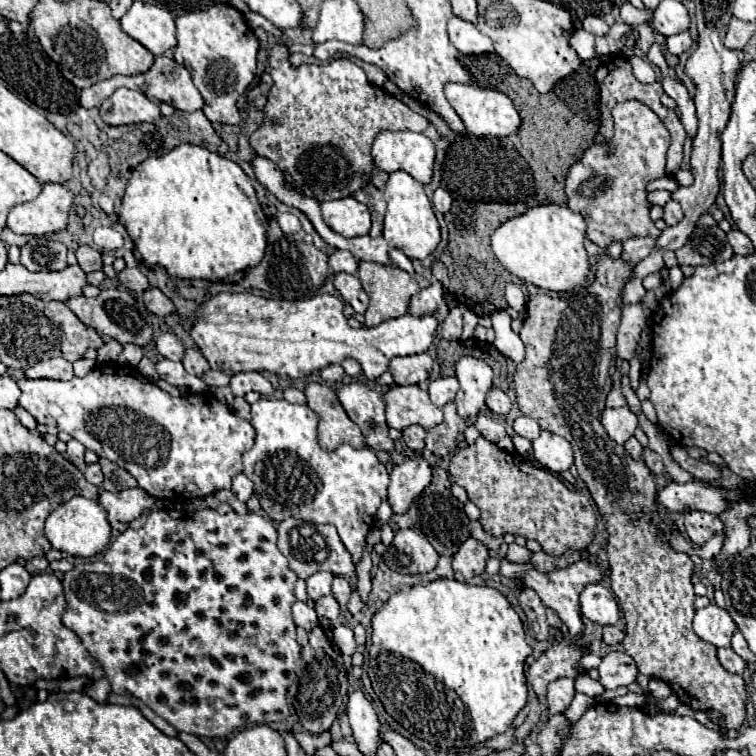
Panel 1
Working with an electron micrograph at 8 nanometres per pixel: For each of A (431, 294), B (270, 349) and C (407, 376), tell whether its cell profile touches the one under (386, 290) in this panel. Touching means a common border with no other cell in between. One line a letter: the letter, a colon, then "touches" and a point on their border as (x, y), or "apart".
A: touches (411, 297)
B: touches (385, 319)
C: apart

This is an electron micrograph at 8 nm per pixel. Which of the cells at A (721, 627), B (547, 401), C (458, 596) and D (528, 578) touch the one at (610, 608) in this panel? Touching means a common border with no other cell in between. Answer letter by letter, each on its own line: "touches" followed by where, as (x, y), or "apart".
A: apart
B: touches (616, 599)
C: apart
D: touches (581, 592)

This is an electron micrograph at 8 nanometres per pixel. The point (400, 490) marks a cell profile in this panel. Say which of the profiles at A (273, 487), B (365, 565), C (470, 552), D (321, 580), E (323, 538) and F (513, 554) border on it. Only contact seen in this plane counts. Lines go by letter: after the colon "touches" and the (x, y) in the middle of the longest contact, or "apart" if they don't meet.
A: touches (387, 486)
B: apart
C: apart
D: apart
E: apart
F: apart

